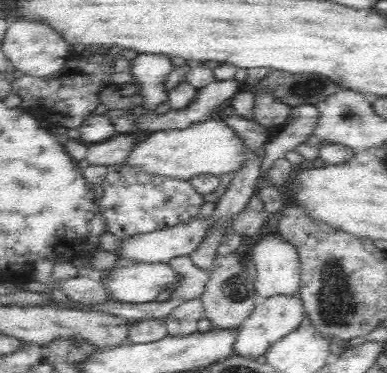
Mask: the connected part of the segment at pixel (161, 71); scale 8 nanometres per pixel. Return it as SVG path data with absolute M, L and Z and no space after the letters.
M137 54L129 62L130 83L138 87L137 95L142 97L143 108L157 109L168 100L165 80L177 65L170 57L151 54Z

